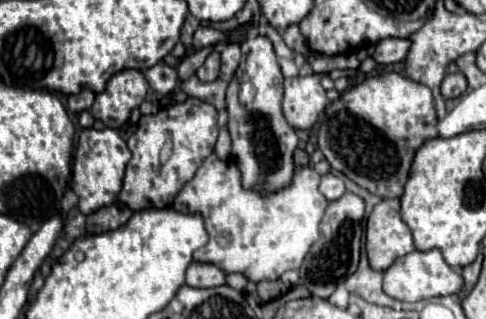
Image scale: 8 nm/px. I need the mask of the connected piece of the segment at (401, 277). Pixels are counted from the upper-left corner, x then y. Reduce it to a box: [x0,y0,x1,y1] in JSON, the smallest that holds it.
[384,249,464,301]

